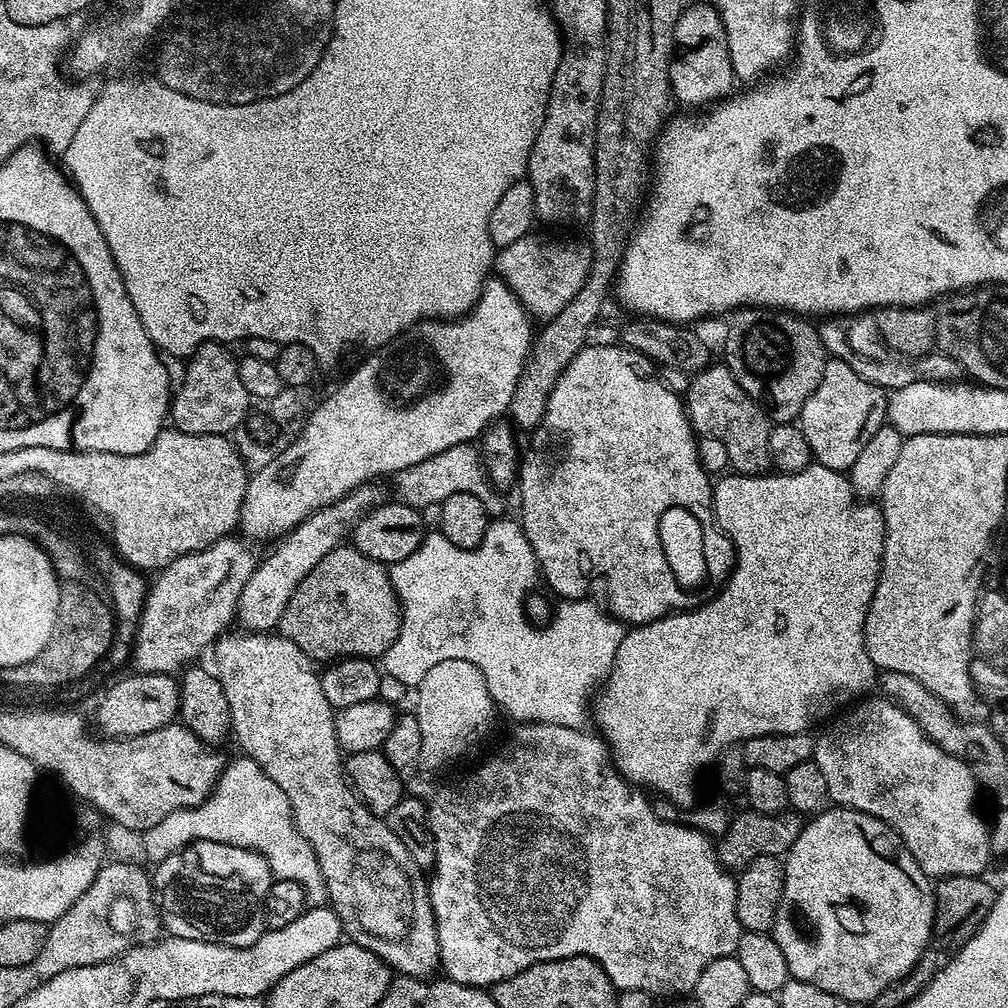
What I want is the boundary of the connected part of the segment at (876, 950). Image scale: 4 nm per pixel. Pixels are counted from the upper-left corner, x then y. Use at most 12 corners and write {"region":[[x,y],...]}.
{"region":[[825,807],[782,863],[791,979],[853,1006],[929,951],[934,884]]}

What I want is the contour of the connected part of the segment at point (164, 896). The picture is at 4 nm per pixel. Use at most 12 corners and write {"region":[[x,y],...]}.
{"region":[[196,840],[155,865],[168,936],[241,948],[265,932],[262,854]]}

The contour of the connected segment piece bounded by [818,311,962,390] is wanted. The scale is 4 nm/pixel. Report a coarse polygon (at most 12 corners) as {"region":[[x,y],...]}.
{"region":[[871,311],[818,328],[831,359],[891,390],[952,382],[960,363],[933,350],[915,360],[887,348]]}

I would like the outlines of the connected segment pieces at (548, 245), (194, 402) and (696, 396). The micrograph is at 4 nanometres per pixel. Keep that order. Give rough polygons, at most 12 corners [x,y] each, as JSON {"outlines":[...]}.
{"outlines":[[[526,232],[493,267],[547,322],[589,277],[589,239]],[[203,344],[170,400],[170,424],[228,436],[249,419],[238,360]],[[723,362],[686,395],[700,436],[726,446],[745,476],[772,468],[768,413]]]}

